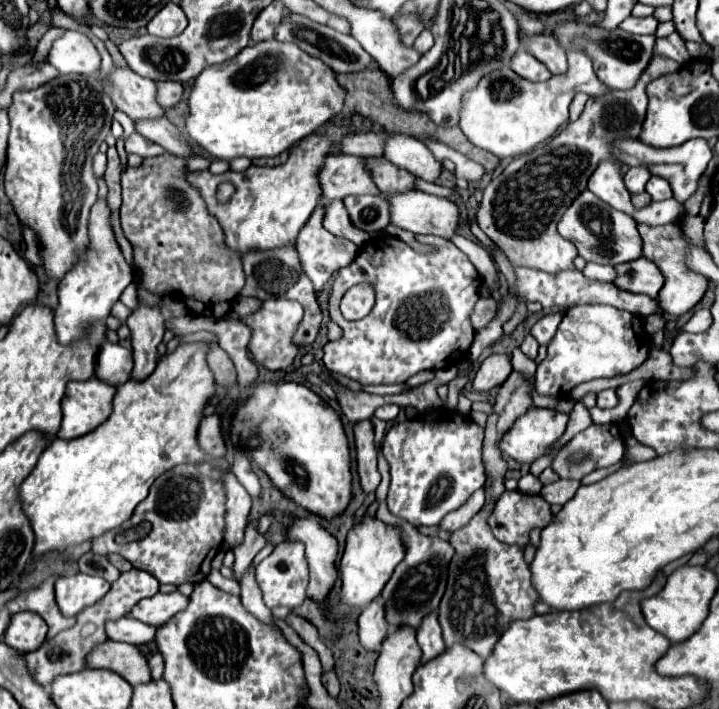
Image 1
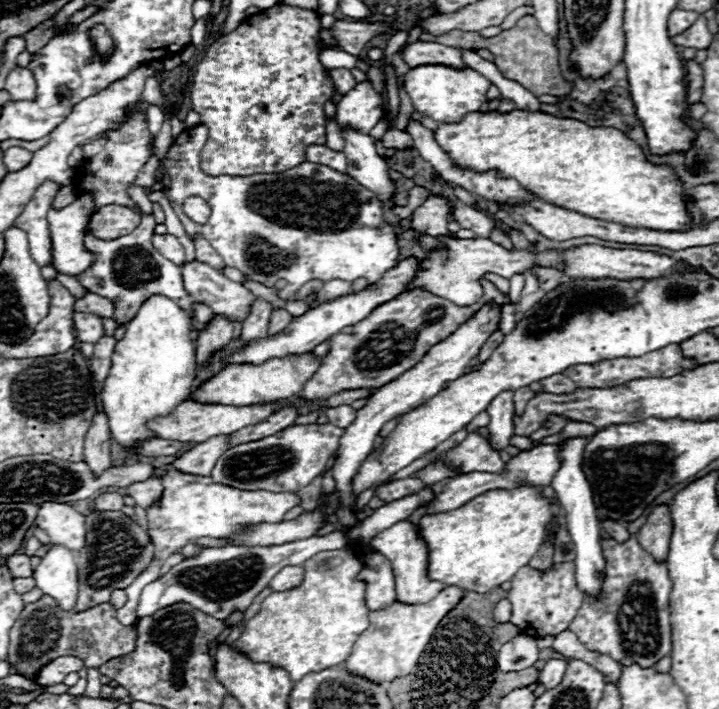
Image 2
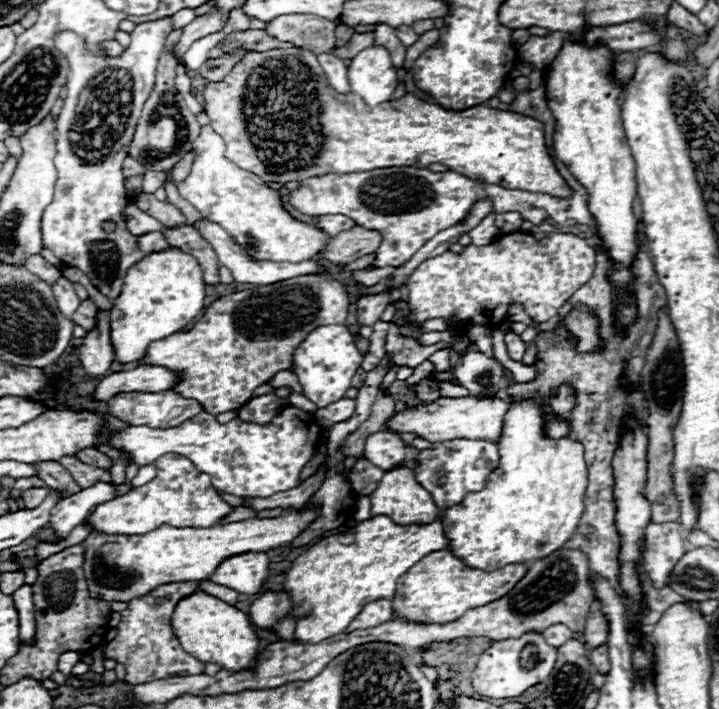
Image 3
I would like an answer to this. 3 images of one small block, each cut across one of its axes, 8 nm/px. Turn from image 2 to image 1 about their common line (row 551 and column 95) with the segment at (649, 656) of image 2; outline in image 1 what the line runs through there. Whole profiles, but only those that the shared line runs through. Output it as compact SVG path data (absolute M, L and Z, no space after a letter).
M132 568L130 572L122 572L120 578L112 584L112 588L106 592L106 596L102 600L98 600L96 604L84 608L84 612L78 614L78 622L68 628L68 630L62 630L58 636L54 636L52 640L46 640L38 650L34 652L28 652L28 654L22 654L24 662L26 662L26 668L28 672L32 674L32 678L40 684L40 686L50 686L50 682L56 678L56 676L62 676L62 674L72 674L72 672L80 672L86 668L86 654L100 642L106 640L106 632L104 632L104 622L106 620L118 620L122 616L126 616L132 606L136 602L140 602L142 598L148 598L148 596L154 596L158 592L158 580L144 572L144 570L136 570Z

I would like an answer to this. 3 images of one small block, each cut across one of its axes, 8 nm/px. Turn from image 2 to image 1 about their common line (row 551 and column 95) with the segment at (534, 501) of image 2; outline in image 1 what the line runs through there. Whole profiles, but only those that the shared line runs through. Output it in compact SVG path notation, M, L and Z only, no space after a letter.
M186 344L178 346L170 356L162 358L156 370L144 382L124 382L118 386L118 392L112 400L112 412L106 422L98 428L88 432L86 436L74 440L60 440L54 438L46 450L42 452L36 468L30 476L20 484L18 500L26 518L32 524L36 542L34 542L34 558L44 556L48 552L62 552L66 548L78 546L82 542L94 540L104 532L110 532L130 520L134 508L148 496L152 482L166 470L178 464L198 464L198 462L212 462L224 470L224 486L228 496L228 512L226 512L226 532L224 540L230 542L234 548L242 542L244 528L248 524L250 512L250 494L244 486L236 480L236 476L228 470L228 462L208 458L196 444L196 430L202 420L202 410L214 394L214 376L206 364L206 348L204 344Z

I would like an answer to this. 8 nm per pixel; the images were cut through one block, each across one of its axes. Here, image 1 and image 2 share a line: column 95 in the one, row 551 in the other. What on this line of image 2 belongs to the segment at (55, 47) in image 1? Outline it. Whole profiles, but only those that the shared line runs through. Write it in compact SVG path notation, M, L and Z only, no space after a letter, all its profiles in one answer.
M46 544L48 552L42 556L42 562L34 570L36 586L56 598L56 602L70 610L76 606L78 598L78 570L74 564L74 554L66 546Z

